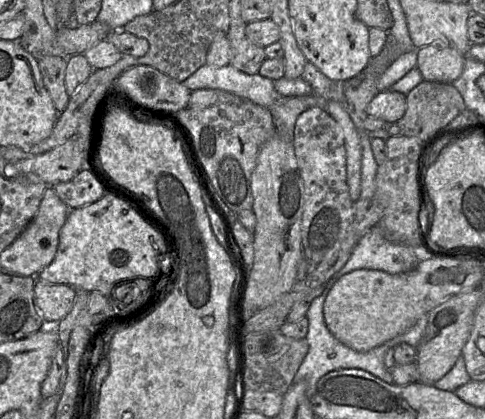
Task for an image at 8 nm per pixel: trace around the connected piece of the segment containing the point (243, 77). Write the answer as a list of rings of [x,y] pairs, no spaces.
[[[204,64],[182,83],[191,92],[199,89],[222,90],[266,108],[281,98],[273,80],[258,73],[246,74],[231,64],[223,67]]]

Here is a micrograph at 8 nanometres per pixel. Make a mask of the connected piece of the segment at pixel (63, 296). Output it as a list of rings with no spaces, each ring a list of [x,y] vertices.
[[[36,280],[35,305],[45,321],[61,321],[72,309],[76,290],[66,284]]]

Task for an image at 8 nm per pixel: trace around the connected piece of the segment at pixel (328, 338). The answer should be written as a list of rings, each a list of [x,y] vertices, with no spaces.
[[[331,278],[325,285],[324,291],[313,299],[311,302],[305,317],[308,319],[308,331],[305,339],[308,342],[309,348],[307,355],[303,359],[299,369],[297,370],[293,383],[298,383],[299,381],[305,381],[307,383],[307,397],[310,398],[313,391],[316,388],[316,384],[319,379],[325,374],[338,370],[338,369],[350,369],[356,368],[367,371],[377,378],[383,380],[388,384],[394,383],[393,377],[384,365],[384,358],[389,350],[389,343],[394,340],[391,339],[380,346],[373,348],[368,352],[357,352],[353,349],[345,346],[340,341],[338,341],[327,328],[324,316],[323,316],[323,304],[332,287],[335,283],[335,278]]]

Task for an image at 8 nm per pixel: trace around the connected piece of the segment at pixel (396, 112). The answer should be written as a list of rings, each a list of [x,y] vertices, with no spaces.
[[[388,89],[376,94],[366,106],[365,113],[393,124],[403,117],[405,110],[406,95]]]

